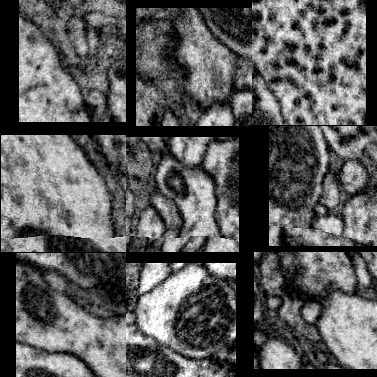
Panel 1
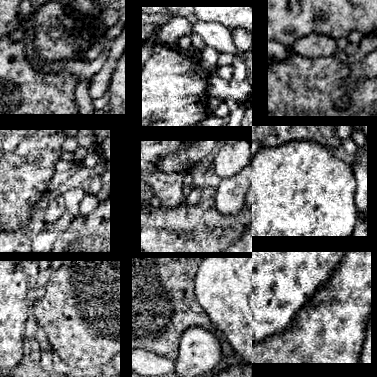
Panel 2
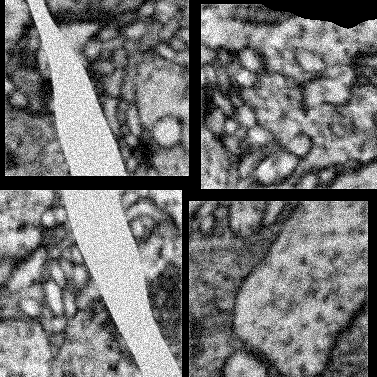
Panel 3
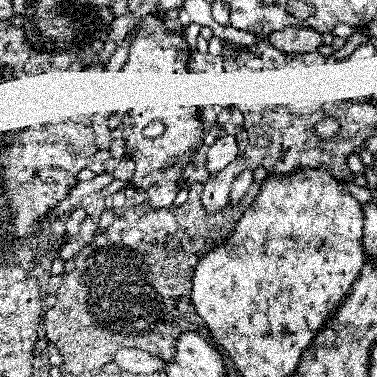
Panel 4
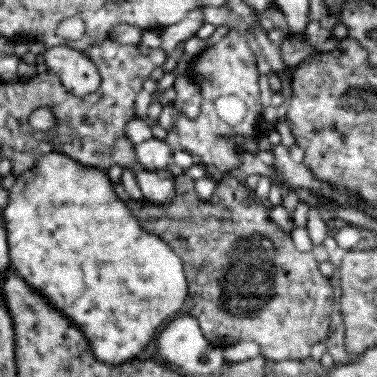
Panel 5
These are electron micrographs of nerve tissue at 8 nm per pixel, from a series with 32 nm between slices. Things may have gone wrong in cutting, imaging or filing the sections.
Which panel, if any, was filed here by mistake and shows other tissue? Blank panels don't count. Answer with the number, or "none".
1

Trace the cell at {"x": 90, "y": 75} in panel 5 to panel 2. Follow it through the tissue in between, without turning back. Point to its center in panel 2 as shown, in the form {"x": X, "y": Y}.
{"x": 316, "y": 46}

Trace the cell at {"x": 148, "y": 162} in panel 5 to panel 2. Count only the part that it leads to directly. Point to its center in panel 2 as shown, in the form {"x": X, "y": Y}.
{"x": 231, "y": 159}

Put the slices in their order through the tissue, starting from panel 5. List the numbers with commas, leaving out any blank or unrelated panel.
5, 3, 4, 2

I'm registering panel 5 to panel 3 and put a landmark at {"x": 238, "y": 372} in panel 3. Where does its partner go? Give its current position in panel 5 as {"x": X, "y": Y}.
{"x": 188, "y": 335}

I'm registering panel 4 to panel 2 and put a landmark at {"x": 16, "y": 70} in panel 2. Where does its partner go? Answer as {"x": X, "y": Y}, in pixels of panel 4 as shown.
{"x": 10, "y": 56}

